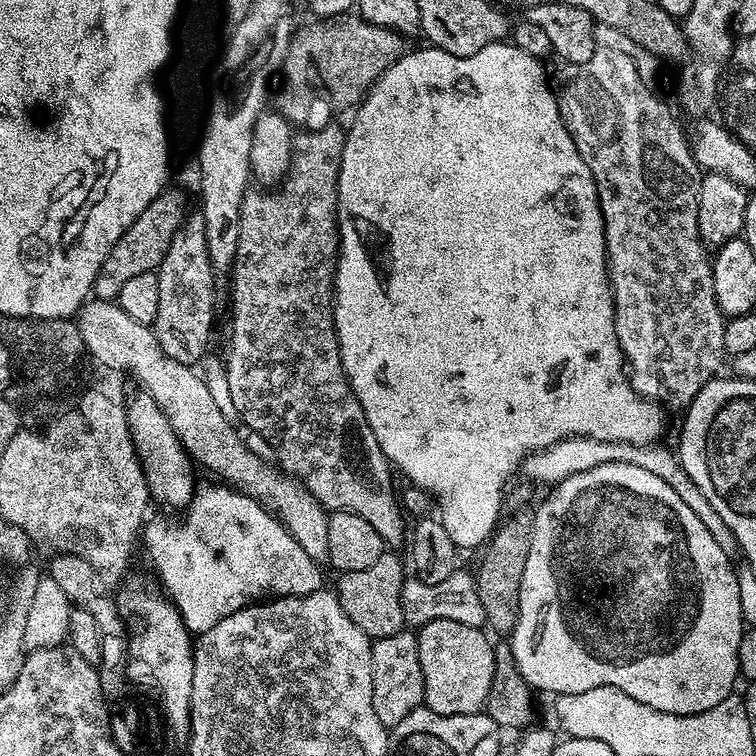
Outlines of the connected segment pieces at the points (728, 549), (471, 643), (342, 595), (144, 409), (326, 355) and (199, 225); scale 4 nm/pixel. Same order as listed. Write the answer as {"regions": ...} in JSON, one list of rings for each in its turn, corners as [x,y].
{"regions":[[[[575,436],[562,442],[554,442],[554,446],[532,452],[521,464],[520,470],[522,474],[524,472],[525,476],[534,482],[554,486],[567,477],[593,469],[594,466],[605,465],[606,462],[626,462],[628,465],[639,466],[642,470],[647,470],[650,474],[655,474],[658,478],[662,478],[674,490],[678,498],[681,498],[682,502],[685,502],[686,506],[690,507],[694,514],[697,514],[699,521],[706,527],[706,530],[710,531],[714,542],[718,542],[718,546],[722,546],[722,550],[729,558],[735,557],[740,552],[740,544],[736,540],[733,531],[715,513],[713,506],[711,506],[710,502],[707,502],[705,495],[698,490],[698,486],[695,486],[693,480],[686,474],[679,462],[677,453],[673,449],[670,451],[662,445],[658,442],[654,444],[602,442],[594,438]]],[[[435,620],[419,625],[416,641],[418,642],[418,662],[422,666],[424,679],[423,707],[443,716],[469,716],[481,711],[487,705],[490,682],[494,682],[494,662],[496,661],[493,641],[488,641],[487,635],[489,636],[487,631],[449,620]]],[[[386,550],[378,562],[371,564],[367,570],[339,573],[340,581],[334,585],[336,597],[340,600],[342,610],[372,640],[390,638],[390,634],[405,631],[404,615],[400,605],[400,591],[406,579],[406,564],[396,557],[397,553]]],[[[137,391],[132,401],[127,401],[128,429],[140,457],[140,465],[144,468],[144,477],[148,483],[148,495],[153,501],[165,504],[168,508],[183,510],[192,500],[194,483],[192,484],[193,461],[185,452],[180,440],[171,429],[166,414],[159,409],[159,404],[146,391]]],[[[331,122],[316,131],[301,131],[301,136],[299,133],[292,141],[292,157],[288,159],[288,167],[279,183],[271,190],[253,187],[242,198],[240,217],[238,218],[237,254],[230,269],[232,281],[228,284],[228,345],[224,348],[222,367],[226,378],[229,379],[231,401],[234,402],[235,409],[238,410],[238,414],[243,420],[243,427],[257,432],[272,447],[279,471],[287,473],[303,483],[306,490],[329,513],[349,512],[350,514],[358,514],[358,518],[366,518],[366,522],[370,522],[370,526],[374,526],[374,530],[378,530],[385,545],[389,549],[396,550],[399,549],[399,544],[403,540],[405,543],[406,540],[406,528],[404,532],[404,514],[406,512],[398,499],[398,492],[396,496],[396,490],[392,486],[394,468],[384,457],[382,446],[378,446],[378,438],[374,438],[374,430],[370,430],[370,422],[366,422],[366,414],[346,378],[336,341],[336,327],[332,321],[332,282],[336,257],[340,250],[340,234],[336,227],[336,199],[338,198],[336,183],[340,169],[340,155],[344,149],[344,132],[336,124],[336,122]]],[[[189,213],[180,224],[157,268],[156,277],[158,309],[152,325],[154,334],[170,358],[189,366],[195,365],[195,361],[205,352],[212,332],[216,277],[208,254],[205,222],[201,213]]]]}

